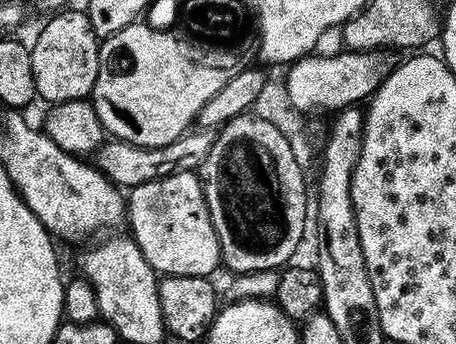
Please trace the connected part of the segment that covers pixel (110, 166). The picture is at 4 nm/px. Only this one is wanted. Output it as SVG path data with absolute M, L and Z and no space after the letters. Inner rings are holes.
M189 130L174 142L157 148L134 146L125 140L105 139L100 149L94 154L94 163L113 184L124 190L142 186L146 182L154 182L179 172L196 172L204 163L206 154L210 154L210 146L214 139L208 130Z

